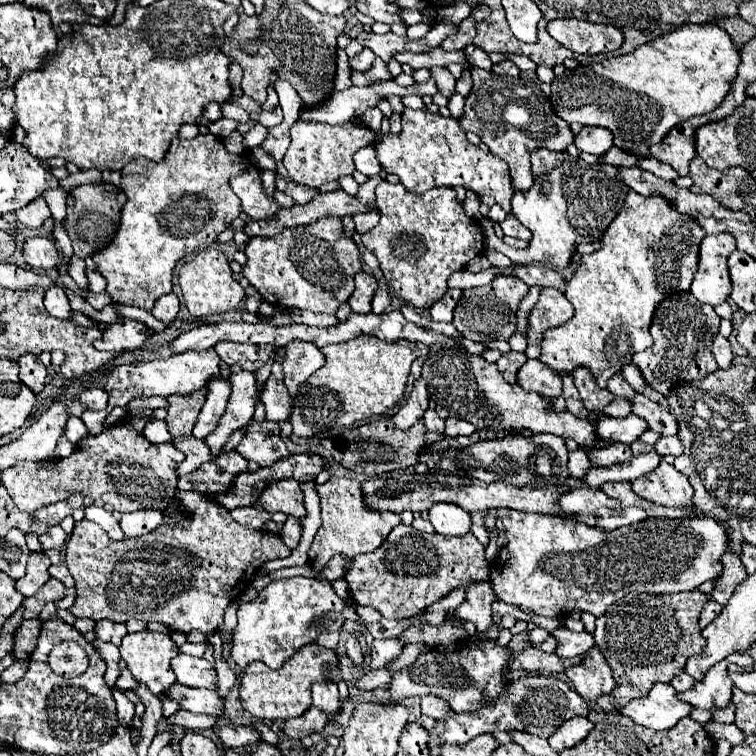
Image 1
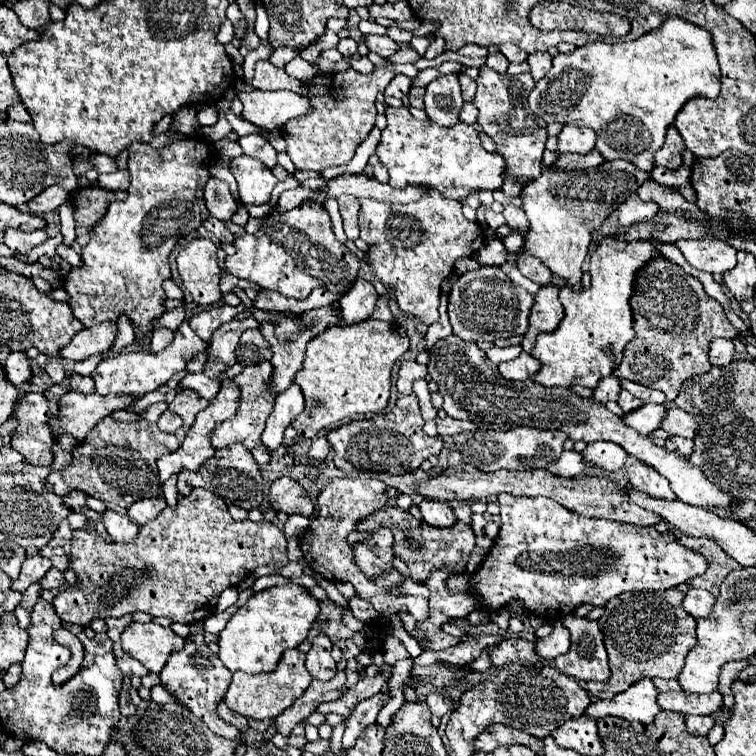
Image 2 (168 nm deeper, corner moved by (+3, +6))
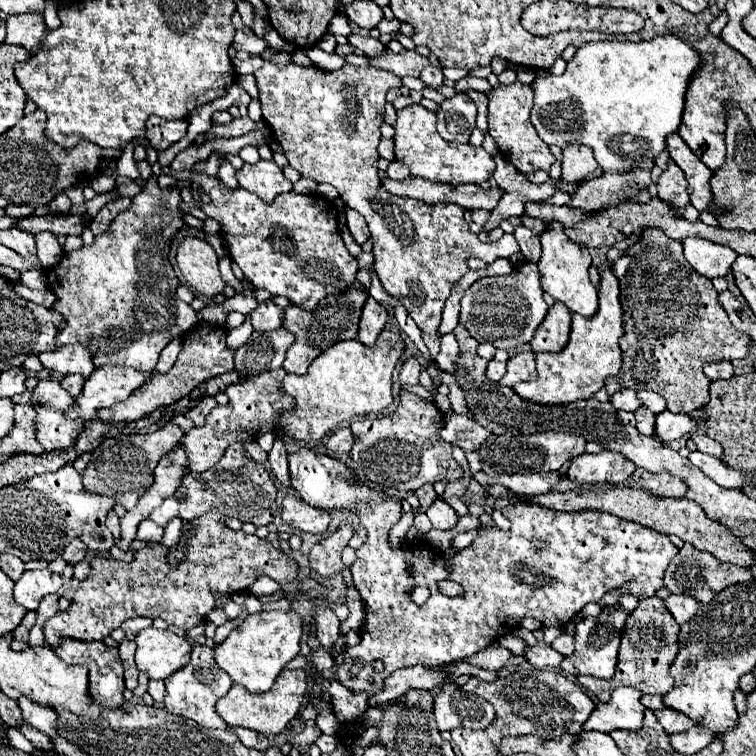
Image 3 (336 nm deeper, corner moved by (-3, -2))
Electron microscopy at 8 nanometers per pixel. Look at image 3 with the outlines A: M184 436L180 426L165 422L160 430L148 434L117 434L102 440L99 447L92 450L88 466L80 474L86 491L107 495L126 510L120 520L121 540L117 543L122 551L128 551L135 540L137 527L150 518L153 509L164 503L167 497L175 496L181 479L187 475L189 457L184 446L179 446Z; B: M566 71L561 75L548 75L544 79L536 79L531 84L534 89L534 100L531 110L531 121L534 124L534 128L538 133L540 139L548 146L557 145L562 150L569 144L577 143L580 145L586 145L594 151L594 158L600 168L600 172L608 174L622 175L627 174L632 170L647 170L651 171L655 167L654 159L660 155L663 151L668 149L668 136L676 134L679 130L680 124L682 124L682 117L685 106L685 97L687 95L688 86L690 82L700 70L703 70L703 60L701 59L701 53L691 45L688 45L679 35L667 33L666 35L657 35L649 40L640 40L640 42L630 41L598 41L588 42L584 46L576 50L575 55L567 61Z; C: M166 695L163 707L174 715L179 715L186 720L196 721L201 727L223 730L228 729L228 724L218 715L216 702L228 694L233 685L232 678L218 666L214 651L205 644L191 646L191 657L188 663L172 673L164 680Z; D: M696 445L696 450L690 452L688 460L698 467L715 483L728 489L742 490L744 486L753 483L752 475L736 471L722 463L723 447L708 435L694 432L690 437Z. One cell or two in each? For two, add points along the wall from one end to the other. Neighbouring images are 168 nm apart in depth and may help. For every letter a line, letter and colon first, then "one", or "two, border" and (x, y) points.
A: two, border (178, 446), (159, 460), (154, 467), (152, 484), (126, 511)
B: one
C: one
D: two, border (696, 449), (708, 454), (720, 459)

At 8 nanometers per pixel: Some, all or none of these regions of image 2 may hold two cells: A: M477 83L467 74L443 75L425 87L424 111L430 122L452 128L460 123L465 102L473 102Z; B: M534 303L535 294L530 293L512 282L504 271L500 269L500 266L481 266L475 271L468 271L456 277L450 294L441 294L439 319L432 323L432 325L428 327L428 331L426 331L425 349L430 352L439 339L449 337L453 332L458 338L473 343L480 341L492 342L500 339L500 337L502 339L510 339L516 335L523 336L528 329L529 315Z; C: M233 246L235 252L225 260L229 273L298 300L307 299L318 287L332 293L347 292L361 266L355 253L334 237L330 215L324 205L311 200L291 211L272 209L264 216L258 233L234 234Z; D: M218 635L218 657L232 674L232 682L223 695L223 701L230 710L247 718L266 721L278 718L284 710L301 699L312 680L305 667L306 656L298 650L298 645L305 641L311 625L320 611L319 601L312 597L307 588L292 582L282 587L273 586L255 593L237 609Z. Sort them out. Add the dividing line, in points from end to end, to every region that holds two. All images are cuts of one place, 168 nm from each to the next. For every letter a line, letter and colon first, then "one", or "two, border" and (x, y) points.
A: two, border (458, 74), (457, 78), (461, 96), (465, 101)
B: two, border (449, 294), (447, 296), (446, 312), (453, 331)
C: one
D: two, border (296, 648), (288, 648), (269, 672), (250, 674), (237, 670), (233, 674)

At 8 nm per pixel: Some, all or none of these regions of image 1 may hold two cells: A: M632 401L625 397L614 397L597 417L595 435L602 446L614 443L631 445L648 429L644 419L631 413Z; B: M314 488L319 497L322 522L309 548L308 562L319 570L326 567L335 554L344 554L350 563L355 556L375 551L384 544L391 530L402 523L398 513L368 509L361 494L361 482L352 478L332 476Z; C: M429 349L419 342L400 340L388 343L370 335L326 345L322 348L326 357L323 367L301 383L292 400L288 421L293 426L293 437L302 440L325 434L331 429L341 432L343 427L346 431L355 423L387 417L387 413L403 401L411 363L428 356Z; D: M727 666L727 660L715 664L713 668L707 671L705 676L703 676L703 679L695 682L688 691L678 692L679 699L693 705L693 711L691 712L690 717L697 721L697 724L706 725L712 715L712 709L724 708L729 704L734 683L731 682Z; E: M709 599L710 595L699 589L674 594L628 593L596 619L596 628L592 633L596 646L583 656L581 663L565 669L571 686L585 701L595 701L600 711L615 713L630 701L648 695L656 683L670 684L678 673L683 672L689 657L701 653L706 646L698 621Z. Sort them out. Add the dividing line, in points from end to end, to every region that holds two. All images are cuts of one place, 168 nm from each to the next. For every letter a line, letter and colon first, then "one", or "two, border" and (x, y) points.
A: two, border (630, 413), (621, 417), (601, 416)
B: one
C: one
D: one
E: two, border (596, 646), (608, 665), (614, 680), (613, 688), (609, 692), (602, 694), (596, 701)

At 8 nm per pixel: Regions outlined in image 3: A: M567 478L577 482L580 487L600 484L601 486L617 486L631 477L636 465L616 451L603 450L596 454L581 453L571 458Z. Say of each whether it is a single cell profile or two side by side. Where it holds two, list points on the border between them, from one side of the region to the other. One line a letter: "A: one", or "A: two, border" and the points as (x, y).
A: one

